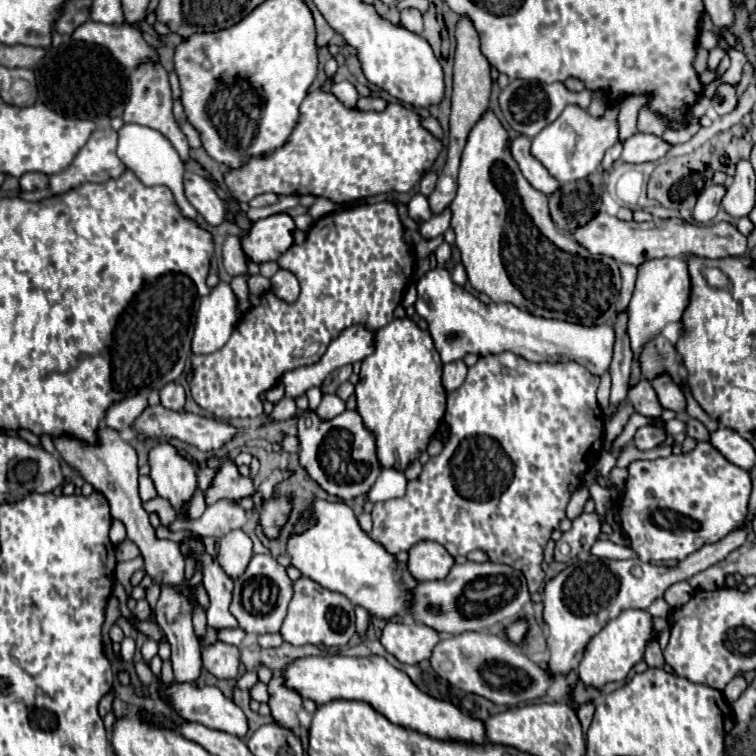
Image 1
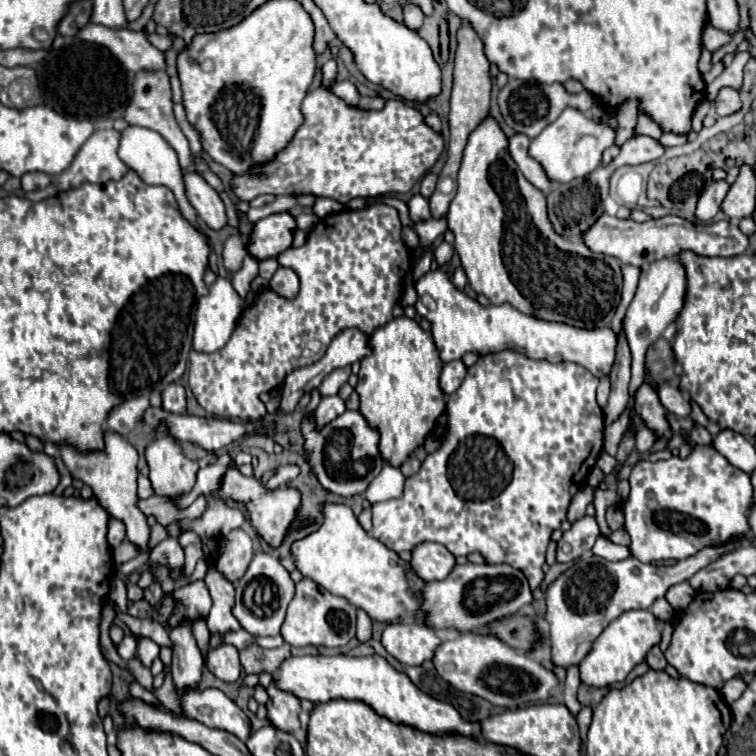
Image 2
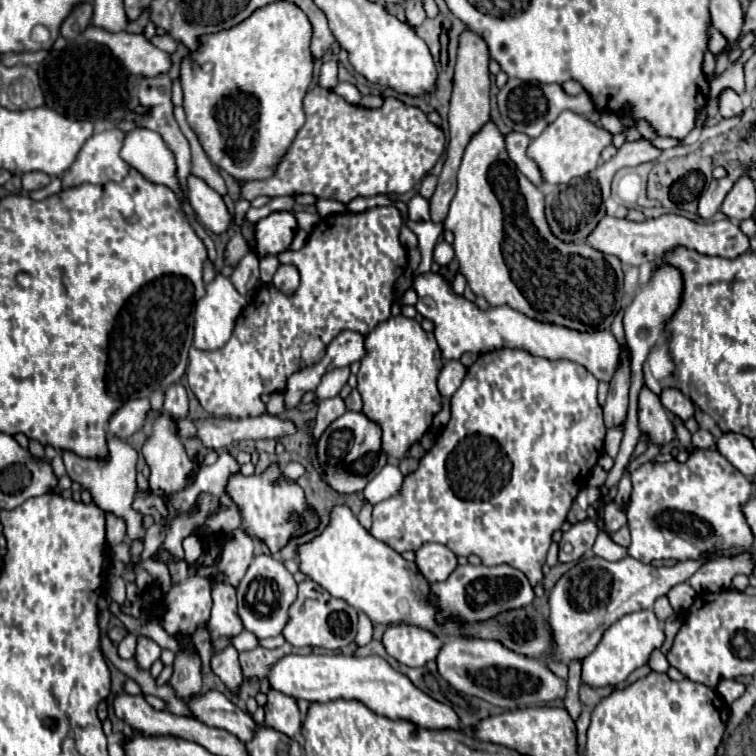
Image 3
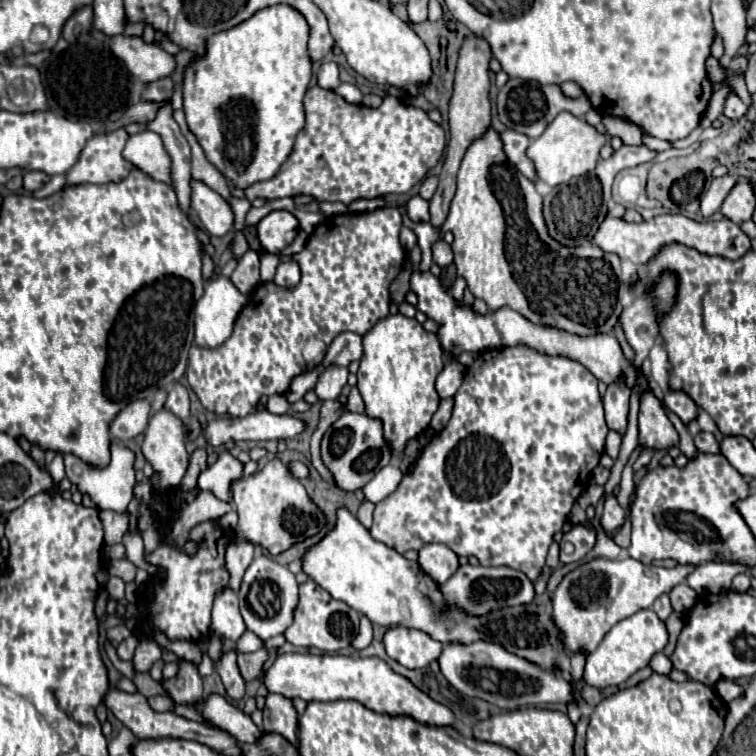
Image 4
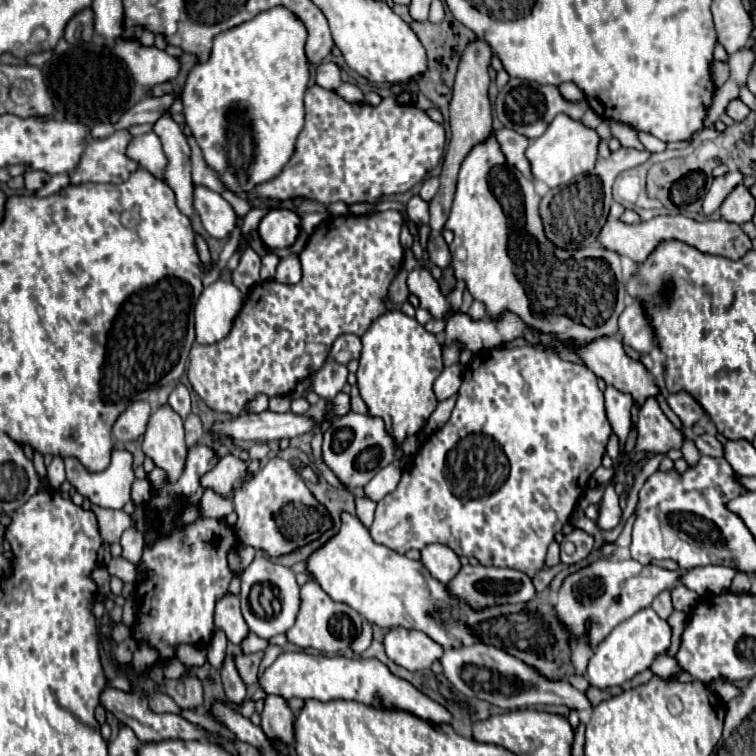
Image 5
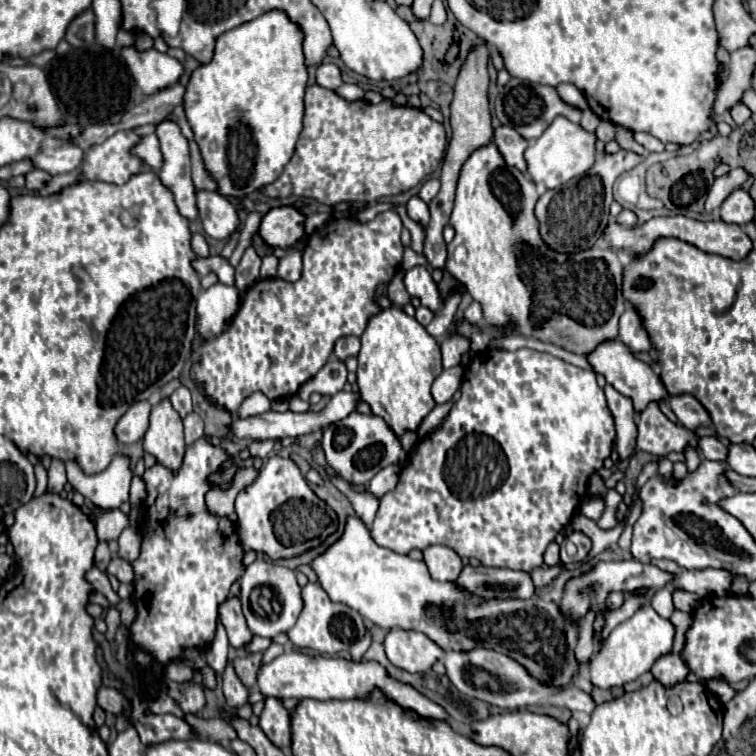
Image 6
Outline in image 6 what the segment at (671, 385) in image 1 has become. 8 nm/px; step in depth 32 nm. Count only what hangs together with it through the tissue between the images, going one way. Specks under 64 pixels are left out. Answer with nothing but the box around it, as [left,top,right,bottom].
[668,396,710,430]

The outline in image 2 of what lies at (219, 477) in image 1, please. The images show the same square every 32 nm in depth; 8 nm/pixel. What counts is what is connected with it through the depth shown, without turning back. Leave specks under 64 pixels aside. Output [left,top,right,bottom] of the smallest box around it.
[210,466,300,546]

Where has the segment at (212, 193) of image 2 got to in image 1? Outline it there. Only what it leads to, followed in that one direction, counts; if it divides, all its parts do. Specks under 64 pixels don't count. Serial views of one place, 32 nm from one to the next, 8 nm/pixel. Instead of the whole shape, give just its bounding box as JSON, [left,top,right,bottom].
[184,172,224,224]

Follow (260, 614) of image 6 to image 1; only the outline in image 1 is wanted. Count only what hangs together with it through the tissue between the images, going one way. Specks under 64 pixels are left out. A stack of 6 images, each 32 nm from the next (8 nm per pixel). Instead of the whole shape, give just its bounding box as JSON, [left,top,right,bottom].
[230,554,292,634]

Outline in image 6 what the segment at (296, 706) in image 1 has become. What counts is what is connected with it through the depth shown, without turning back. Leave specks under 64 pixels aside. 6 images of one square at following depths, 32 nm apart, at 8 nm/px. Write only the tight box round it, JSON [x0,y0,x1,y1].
[260,696,292,752]

